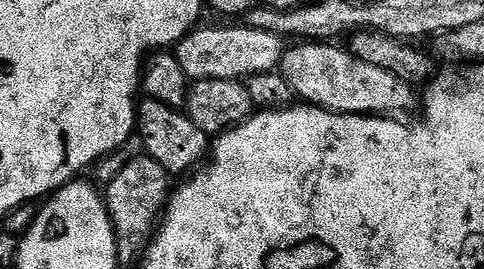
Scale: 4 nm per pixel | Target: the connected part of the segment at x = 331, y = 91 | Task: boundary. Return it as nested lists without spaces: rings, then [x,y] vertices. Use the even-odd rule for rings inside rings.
[[[301,42],[296,46],[286,51],[279,71],[294,93],[305,99],[302,101],[306,105],[352,116],[384,117],[409,112],[416,104],[418,107],[419,96],[413,93],[414,85],[387,70],[379,70],[379,66],[371,66],[371,62],[355,58],[352,51],[344,52],[333,42]]]

